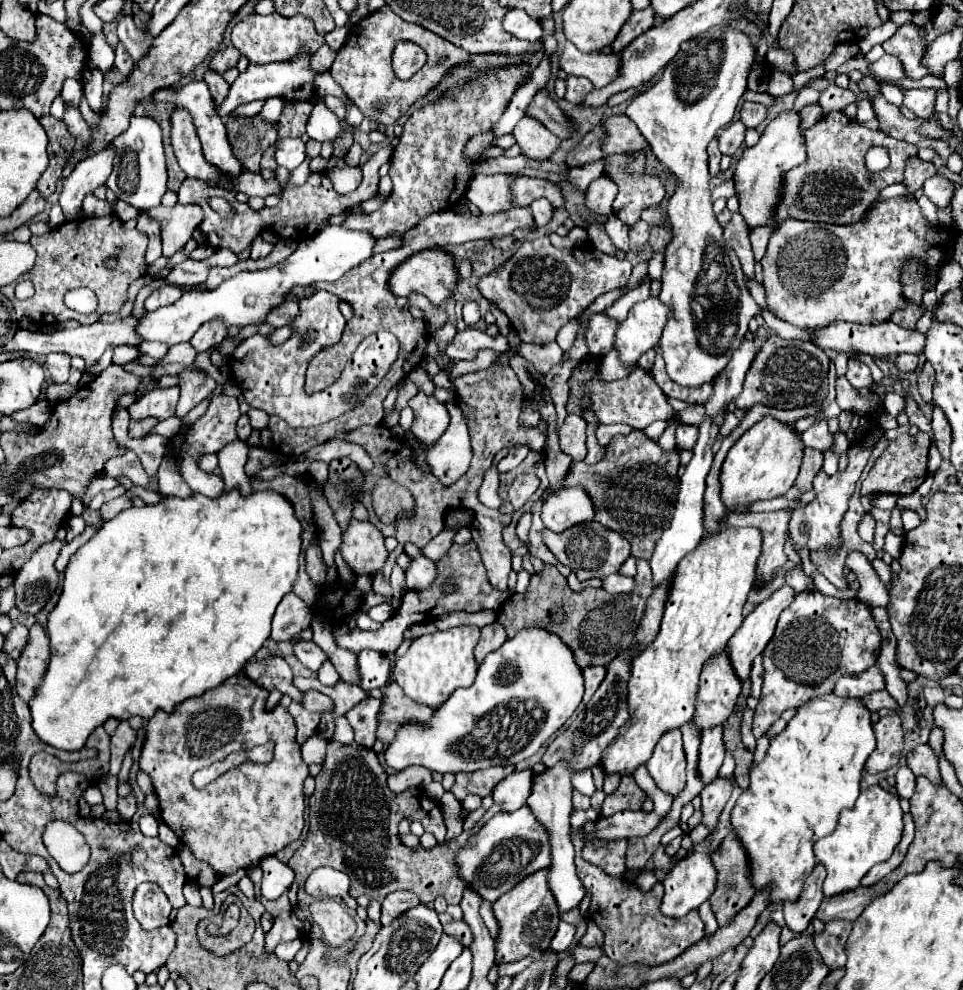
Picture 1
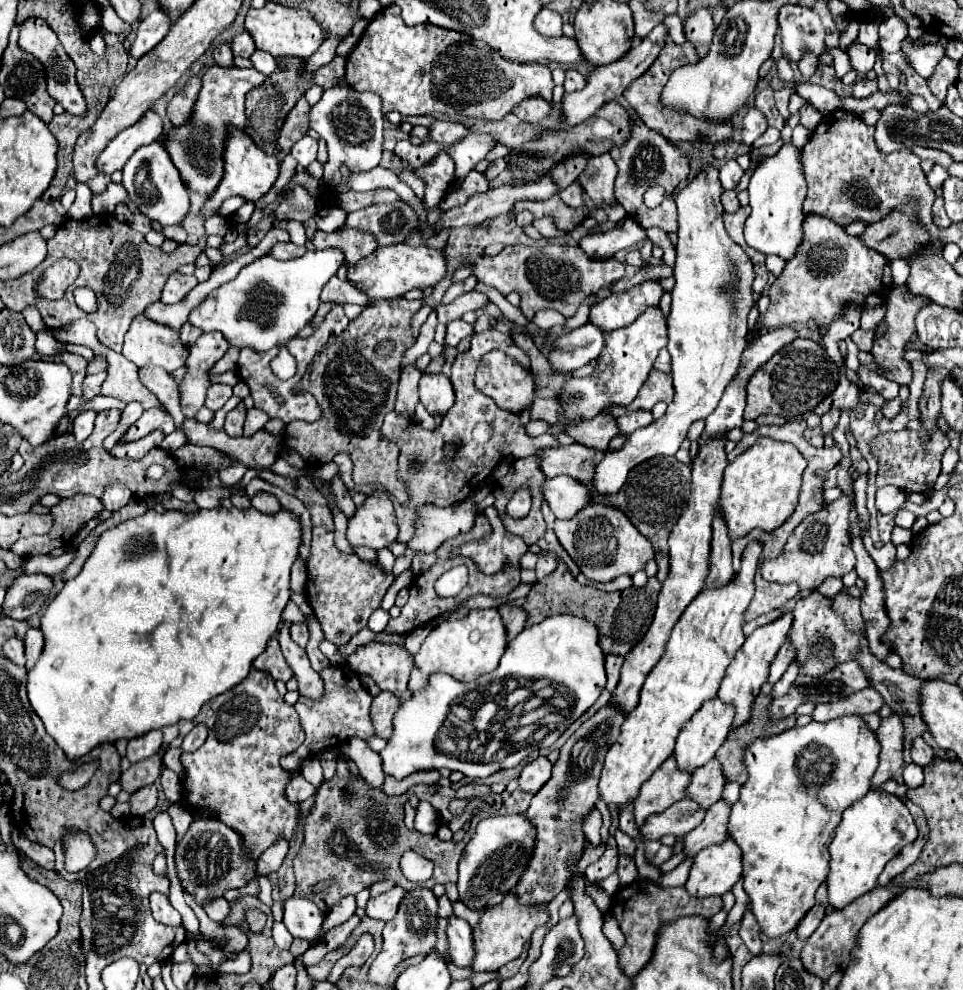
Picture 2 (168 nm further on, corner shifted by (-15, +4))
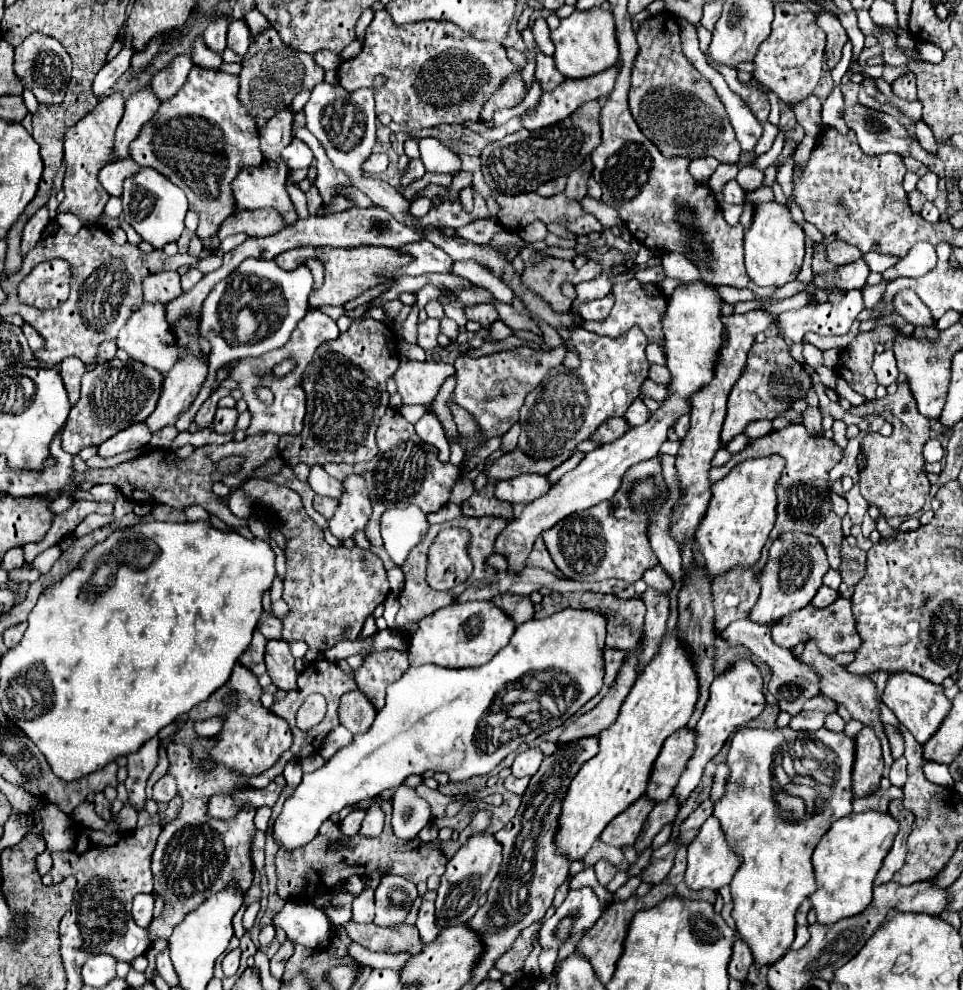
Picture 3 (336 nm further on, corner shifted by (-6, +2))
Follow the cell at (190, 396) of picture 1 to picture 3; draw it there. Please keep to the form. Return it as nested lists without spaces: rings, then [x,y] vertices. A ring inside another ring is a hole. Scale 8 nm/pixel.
[[[220,387],[218,391],[214,391],[214,393],[204,401],[204,405],[200,407],[200,411],[198,411],[196,417],[194,417],[194,423],[198,425],[198,429],[206,429],[206,427],[212,425],[214,413],[216,413],[216,407],[218,407],[218,401],[220,401],[222,397],[226,397],[226,395],[230,395],[230,391],[224,389],[224,387]]]

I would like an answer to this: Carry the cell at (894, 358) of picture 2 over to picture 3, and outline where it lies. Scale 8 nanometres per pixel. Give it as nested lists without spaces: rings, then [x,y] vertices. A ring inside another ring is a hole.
[[[884,325],[884,327],[876,327],[872,331],[866,331],[866,333],[858,333],[856,339],[852,339],[848,343],[848,347],[844,351],[840,351],[834,371],[842,379],[846,379],[846,383],[854,391],[866,395],[868,399],[874,399],[874,391],[878,387],[876,375],[872,371],[874,347],[876,347],[876,343],[886,343],[894,337],[896,337],[896,331],[892,325]]]

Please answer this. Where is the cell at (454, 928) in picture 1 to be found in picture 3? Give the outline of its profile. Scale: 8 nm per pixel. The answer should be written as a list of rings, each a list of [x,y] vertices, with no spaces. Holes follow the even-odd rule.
[[[348,921],[342,927],[346,935],[352,937],[352,941],[360,943],[372,952],[395,954],[406,951],[415,955],[424,947],[418,929],[407,924],[378,927],[376,923],[358,925],[354,921]]]

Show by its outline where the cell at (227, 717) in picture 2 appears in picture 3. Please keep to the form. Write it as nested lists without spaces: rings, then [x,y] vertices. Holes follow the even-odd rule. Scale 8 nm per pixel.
[[[236,663],[230,679],[218,691],[214,691],[210,699],[198,703],[190,711],[190,719],[186,721],[184,729],[176,735],[176,741],[192,741],[194,751],[200,755],[202,747],[198,743],[198,735],[194,733],[194,721],[208,719],[214,715],[224,715],[226,723],[220,731],[220,741],[214,745],[210,755],[220,763],[224,763],[226,767],[230,767],[232,771],[240,773],[242,777],[260,775],[262,771],[272,767],[280,759],[280,755],[292,745],[292,733],[288,723],[282,717],[276,717],[268,709],[264,709],[260,703],[260,695],[262,695],[262,687],[258,685],[256,675],[250,669]]]

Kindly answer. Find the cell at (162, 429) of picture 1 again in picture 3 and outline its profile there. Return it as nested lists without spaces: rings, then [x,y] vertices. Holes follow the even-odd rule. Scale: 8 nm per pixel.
[[[186,355],[182,361],[178,361],[164,379],[158,407],[146,419],[146,427],[156,433],[168,425],[174,425],[196,399],[202,383],[206,381],[206,375],[206,363],[198,357]]]

